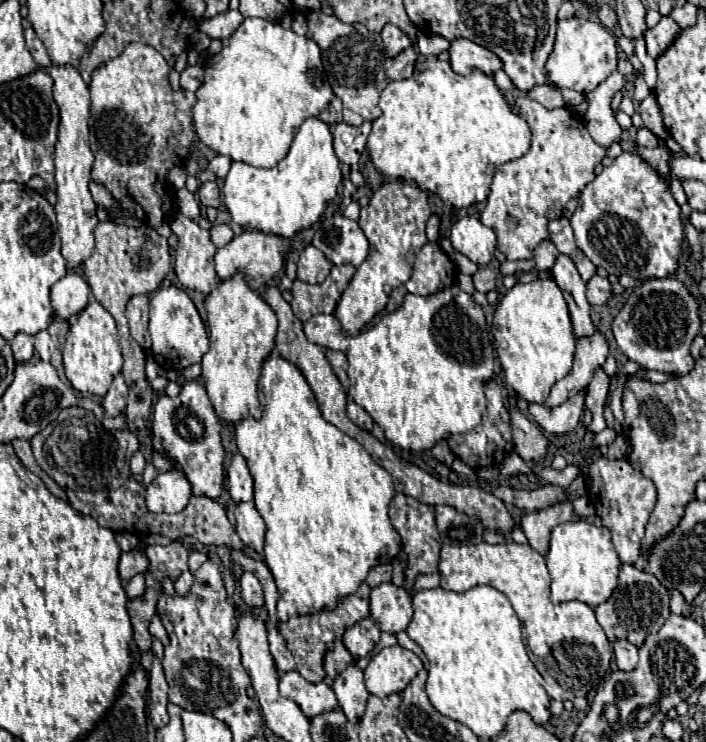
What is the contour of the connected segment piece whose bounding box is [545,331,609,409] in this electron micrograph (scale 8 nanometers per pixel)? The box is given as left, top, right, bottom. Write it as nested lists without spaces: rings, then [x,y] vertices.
[[[595,331],[595,335],[579,339],[571,373],[553,385],[549,397],[545,399],[545,407],[547,409],[559,407],[569,397],[579,393],[581,389],[585,389],[589,385],[595,369],[605,363],[607,355],[609,355],[609,345],[607,345],[603,333]]]

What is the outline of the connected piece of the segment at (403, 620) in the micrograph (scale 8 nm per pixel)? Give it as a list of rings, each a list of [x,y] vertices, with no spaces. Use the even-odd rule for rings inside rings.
[[[383,583],[371,589],[371,619],[381,631],[397,635],[411,621],[411,595],[403,587]]]

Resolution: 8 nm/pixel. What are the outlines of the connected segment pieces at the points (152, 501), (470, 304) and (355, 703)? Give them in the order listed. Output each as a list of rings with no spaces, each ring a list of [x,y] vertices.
[[[167,471],[159,473],[153,483],[147,487],[145,501],[151,513],[177,513],[185,509],[191,497],[191,483],[183,475],[183,471]]]
[[[453,285],[429,297],[407,293],[397,311],[383,315],[373,327],[355,337],[343,335],[341,325],[333,315],[313,315],[303,323],[303,331],[315,345],[347,353],[351,383],[349,397],[371,415],[371,419],[383,429],[385,439],[395,447],[405,451],[433,449],[441,439],[463,435],[481,423],[487,405],[483,385],[493,375],[495,355],[483,309],[459,287]]]
[[[355,663],[349,665],[335,679],[333,691],[337,695],[341,711],[347,715],[347,719],[357,723],[363,717],[363,711],[365,711],[365,705],[367,705],[367,697],[369,697],[369,691],[367,691],[367,687],[363,683],[363,671]]]

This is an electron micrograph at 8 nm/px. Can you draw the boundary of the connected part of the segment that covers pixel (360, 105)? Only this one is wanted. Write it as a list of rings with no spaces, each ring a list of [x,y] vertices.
[[[311,11],[307,15],[307,27],[309,29],[305,37],[321,47],[321,59],[327,71],[327,79],[333,87],[333,93],[343,101],[343,117],[349,125],[361,125],[363,121],[377,119],[381,115],[381,109],[377,105],[381,91],[395,79],[407,79],[407,71],[409,77],[413,75],[417,53],[409,47],[401,51],[397,59],[391,59],[385,51],[381,35],[371,33],[361,23],[345,25],[335,15]]]

